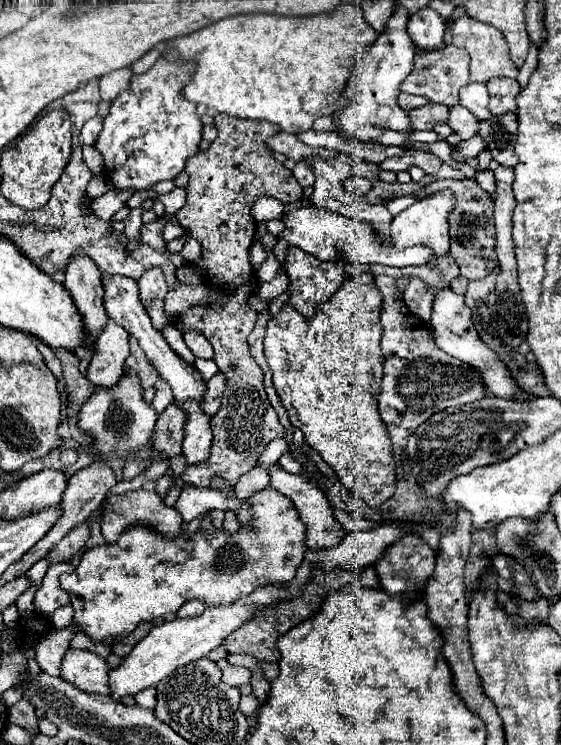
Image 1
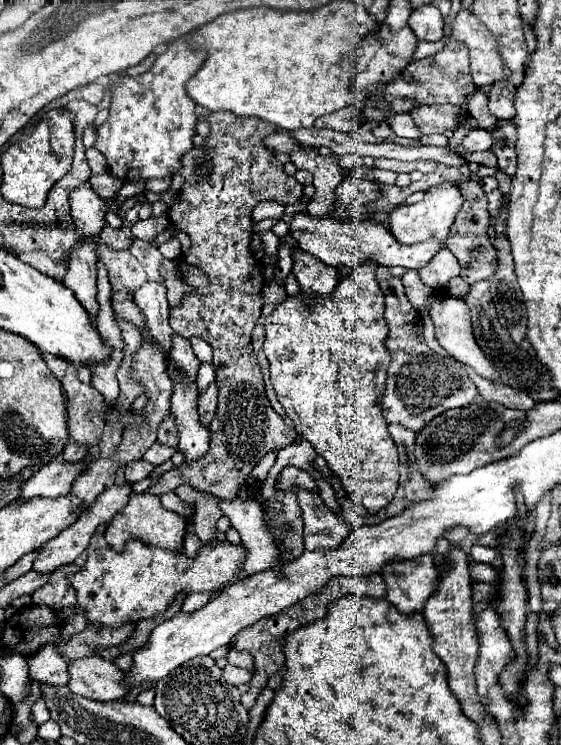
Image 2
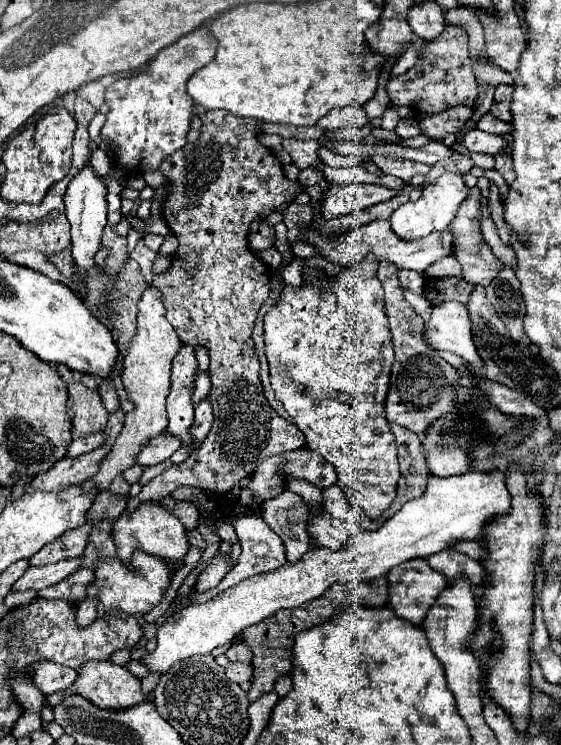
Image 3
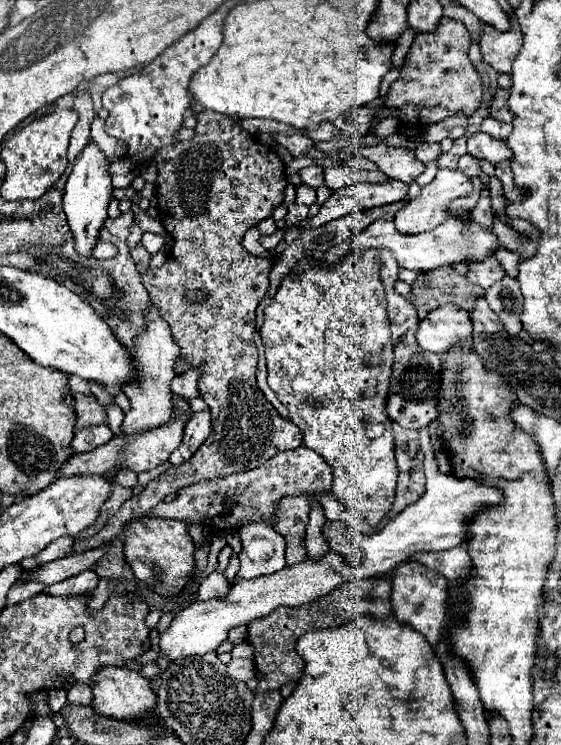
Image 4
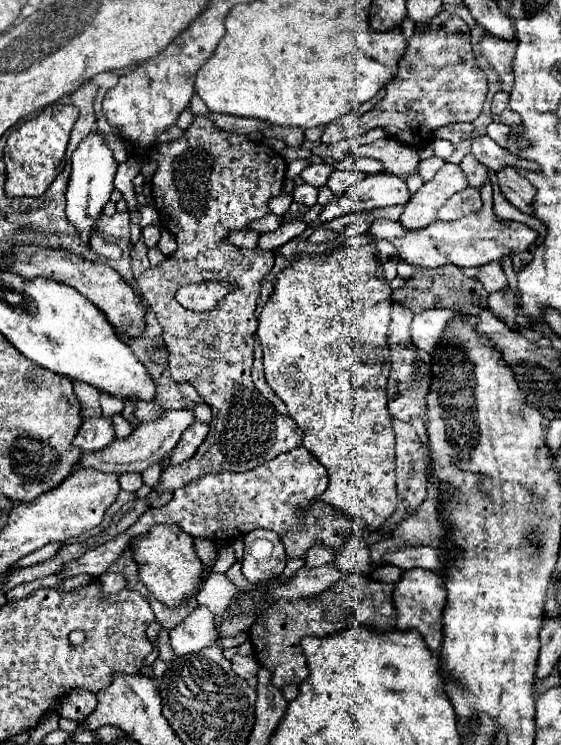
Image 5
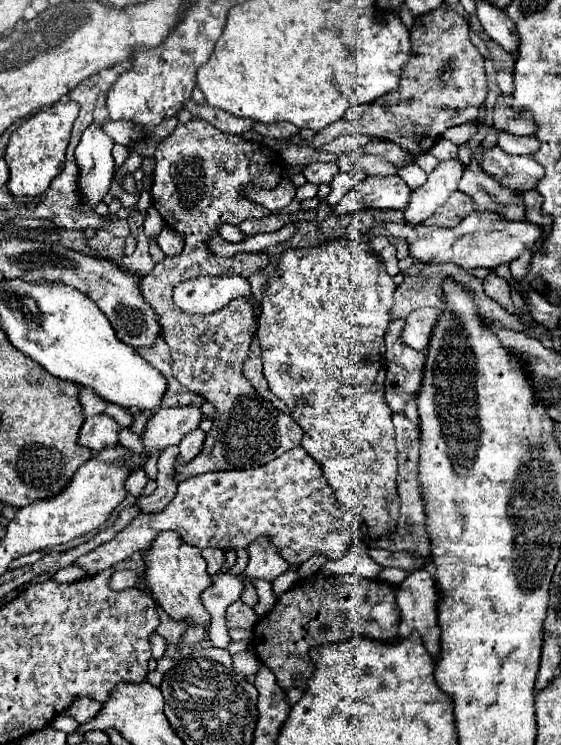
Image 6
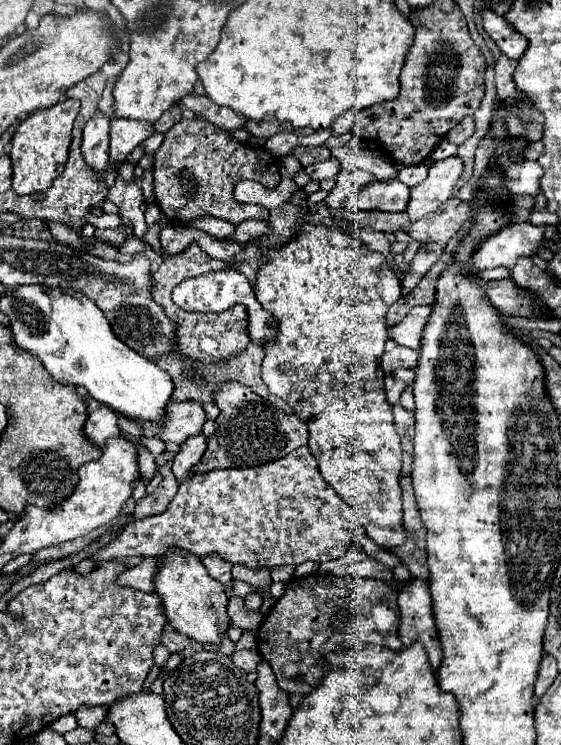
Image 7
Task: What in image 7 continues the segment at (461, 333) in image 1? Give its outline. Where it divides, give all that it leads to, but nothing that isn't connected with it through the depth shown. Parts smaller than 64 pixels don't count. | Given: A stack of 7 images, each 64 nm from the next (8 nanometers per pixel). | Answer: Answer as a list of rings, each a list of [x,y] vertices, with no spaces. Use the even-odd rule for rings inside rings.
[[[416,306],[416,308],[412,308],[412,310],[402,318],[400,324],[388,328],[390,338],[396,340],[396,344],[400,344],[400,346],[420,350],[422,330],[424,330],[424,324],[426,324],[430,312],[432,312],[432,306]]]

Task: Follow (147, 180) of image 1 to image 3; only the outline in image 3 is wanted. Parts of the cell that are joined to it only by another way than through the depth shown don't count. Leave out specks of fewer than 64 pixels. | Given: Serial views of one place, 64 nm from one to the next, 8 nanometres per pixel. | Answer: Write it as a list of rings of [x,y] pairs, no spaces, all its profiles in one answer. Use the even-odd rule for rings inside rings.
[[[204,24],[202,28],[164,48],[144,72],[122,78],[120,82],[114,82],[110,88],[106,88],[104,102],[110,110],[106,114],[102,136],[110,144],[118,166],[130,172],[156,170],[166,156],[186,144],[194,106],[186,92],[186,82],[196,70],[212,62],[216,48],[216,38]]]

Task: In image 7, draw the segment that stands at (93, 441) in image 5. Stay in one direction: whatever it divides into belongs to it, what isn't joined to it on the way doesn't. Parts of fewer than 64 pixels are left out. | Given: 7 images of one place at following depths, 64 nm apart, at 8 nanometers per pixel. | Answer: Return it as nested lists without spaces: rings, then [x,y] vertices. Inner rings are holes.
[[[106,406],[90,412],[90,416],[86,420],[86,436],[92,438],[96,446],[102,446],[112,436],[120,436],[118,414],[114,414]]]

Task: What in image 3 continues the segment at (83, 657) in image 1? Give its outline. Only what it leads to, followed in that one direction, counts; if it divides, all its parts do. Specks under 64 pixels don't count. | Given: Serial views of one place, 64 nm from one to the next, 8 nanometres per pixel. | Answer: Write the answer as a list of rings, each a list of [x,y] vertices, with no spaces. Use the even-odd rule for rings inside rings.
[[[92,660],[80,668],[78,680],[74,682],[70,691],[64,690],[49,695],[47,697],[49,706],[53,708],[60,704],[65,697],[71,695],[70,692],[84,696],[86,700],[90,700],[92,704],[96,704],[98,708],[104,708],[104,710],[124,710],[124,708],[132,708],[136,704],[148,702],[148,694],[142,690],[140,678],[132,676],[132,672],[122,666],[116,666],[112,662],[98,662],[98,660]]]

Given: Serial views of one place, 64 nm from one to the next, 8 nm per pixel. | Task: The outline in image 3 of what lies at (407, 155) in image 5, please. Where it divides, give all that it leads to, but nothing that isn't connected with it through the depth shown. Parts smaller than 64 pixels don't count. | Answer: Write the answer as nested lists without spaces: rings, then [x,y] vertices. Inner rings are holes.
[[[374,162],[382,172],[392,174],[396,178],[402,178],[406,184],[410,182],[412,176],[416,174],[428,174],[430,166],[418,164],[418,162]]]

